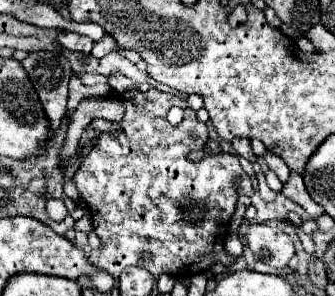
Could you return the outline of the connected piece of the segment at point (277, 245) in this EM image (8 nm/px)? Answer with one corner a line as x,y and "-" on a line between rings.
249,223
245,241
255,257
273,269
285,269
289,259
295,255
293,239
285,231
267,223

